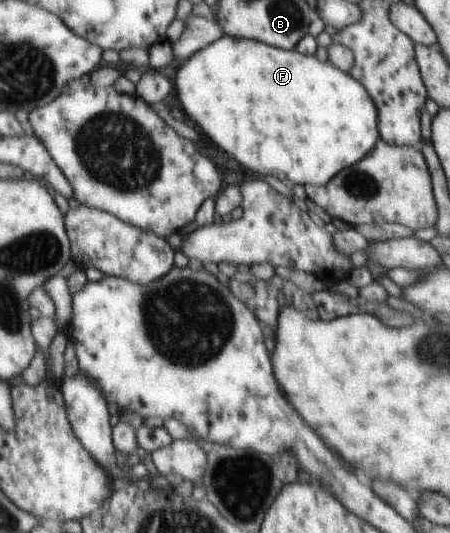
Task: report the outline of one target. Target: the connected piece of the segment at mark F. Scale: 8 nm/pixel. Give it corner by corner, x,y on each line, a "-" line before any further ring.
221,35
219,39
190,55
187,61
179,65
175,79
173,79
175,95
177,95
177,101
181,105
181,111
185,113
187,119
191,119
197,125
197,129
203,135
207,135
207,139
219,151
223,151
225,155
235,159
241,167
245,167
251,173
257,173
263,177
269,175
269,177
275,177
277,181
287,181
293,186
324,186
333,175
337,174
337,171
341,171
343,167
347,167
351,163
357,163
373,147
373,143
379,137
375,123
376,106
372,102
371,96
368,95
367,89
363,84
354,80
352,76
348,76
345,72
335,68
329,61
321,63
314,55
301,55
297,50
277,51
277,49
271,49
262,43

